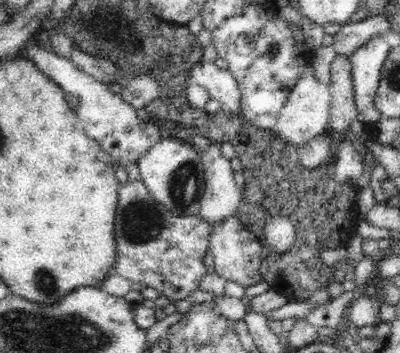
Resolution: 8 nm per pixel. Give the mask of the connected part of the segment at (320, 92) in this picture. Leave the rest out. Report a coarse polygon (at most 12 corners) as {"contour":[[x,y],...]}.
{"contour":[[306,65],[275,131],[297,147],[327,133],[329,85]]}

